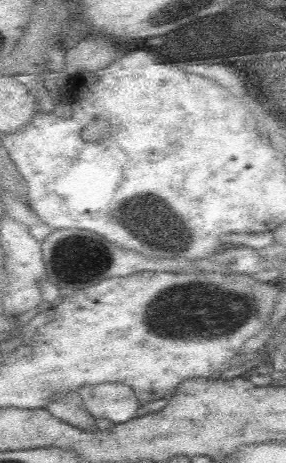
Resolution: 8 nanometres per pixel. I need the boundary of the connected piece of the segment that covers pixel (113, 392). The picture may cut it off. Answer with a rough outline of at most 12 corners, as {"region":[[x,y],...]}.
{"region":[[119,383],[77,391],[95,419],[120,424],[134,417],[139,402]]}

